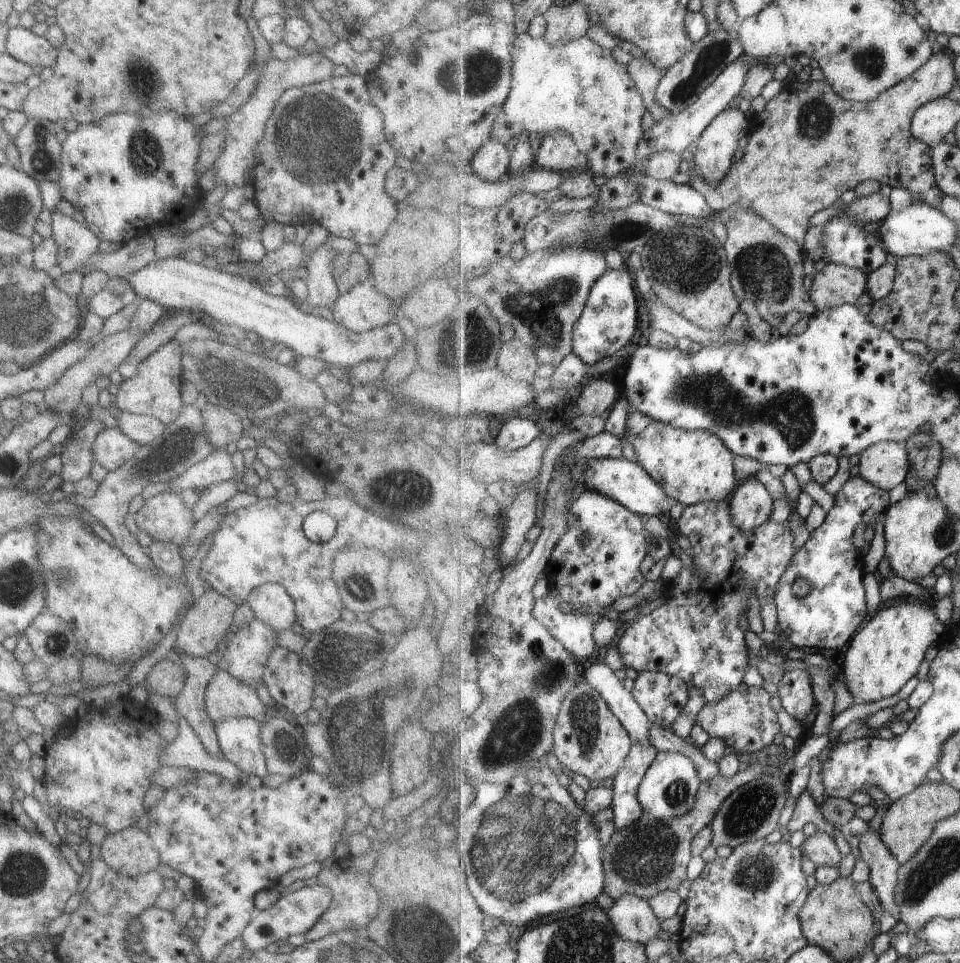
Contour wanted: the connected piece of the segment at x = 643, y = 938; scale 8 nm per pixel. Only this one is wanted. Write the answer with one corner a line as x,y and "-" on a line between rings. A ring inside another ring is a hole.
625,894
607,911
617,934
624,940
649,944
661,932
661,921
646,899

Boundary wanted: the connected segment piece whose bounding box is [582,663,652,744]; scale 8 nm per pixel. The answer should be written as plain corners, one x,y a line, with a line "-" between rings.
593,664
587,670
583,670
582,680
588,681
604,697
609,708
628,730
633,743
650,744
649,732
652,723
649,716
607,664

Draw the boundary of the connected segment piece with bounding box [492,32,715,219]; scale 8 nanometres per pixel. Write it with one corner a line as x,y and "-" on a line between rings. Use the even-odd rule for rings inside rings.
527,32
517,33
513,46
512,93
505,102
503,111
494,124
492,138
502,144
517,140
519,134
528,132
537,136
545,136
557,130
569,132
580,151
588,156
591,171
608,179
615,176
629,176
637,182
640,201
648,206
660,209
673,215
694,218
710,218
715,213
705,196
691,186
675,184
668,179
653,179
646,174
637,174
637,150
646,134
644,128
645,115
649,108
645,104
636,81
633,80
629,66
621,64
613,58
611,50
594,42
589,36
581,36
577,40
569,40
565,44
549,44
544,37
532,38

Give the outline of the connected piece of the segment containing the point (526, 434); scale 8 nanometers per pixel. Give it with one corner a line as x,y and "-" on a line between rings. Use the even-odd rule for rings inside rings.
511,418
502,426
493,444
501,450
515,451
527,447
540,436
539,426
533,420

